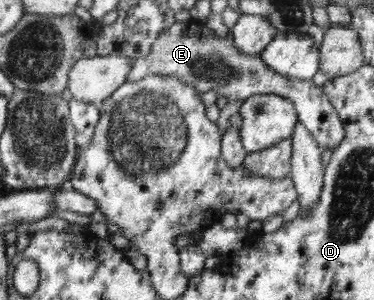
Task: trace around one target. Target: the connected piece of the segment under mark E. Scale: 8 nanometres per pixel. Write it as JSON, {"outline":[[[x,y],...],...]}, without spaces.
{"outline":[[[176,22],[168,31],[160,33],[152,51],[134,61],[128,80],[138,80],[152,74],[181,77],[192,82],[198,90],[214,90],[217,96],[230,98],[230,103],[242,101],[256,94],[278,94],[294,102],[299,121],[310,132],[321,149],[336,149],[346,137],[346,128],[340,114],[326,94],[324,86],[318,87],[312,78],[306,80],[274,73],[262,63],[259,54],[246,55],[238,51],[231,40],[231,30],[221,39],[205,24]]]}

